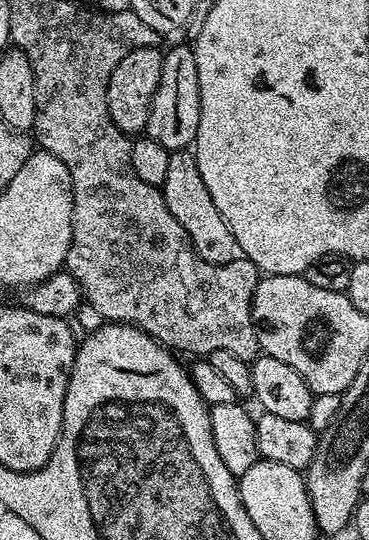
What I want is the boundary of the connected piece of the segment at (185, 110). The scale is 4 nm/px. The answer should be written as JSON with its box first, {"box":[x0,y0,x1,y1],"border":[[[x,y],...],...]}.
{"box":[145,45,200,151],"border":[[[189,45],[174,46],[163,53],[160,84],[148,112],[145,137],[164,144],[168,151],[193,147],[200,128],[200,76],[196,76],[196,56]]]}

